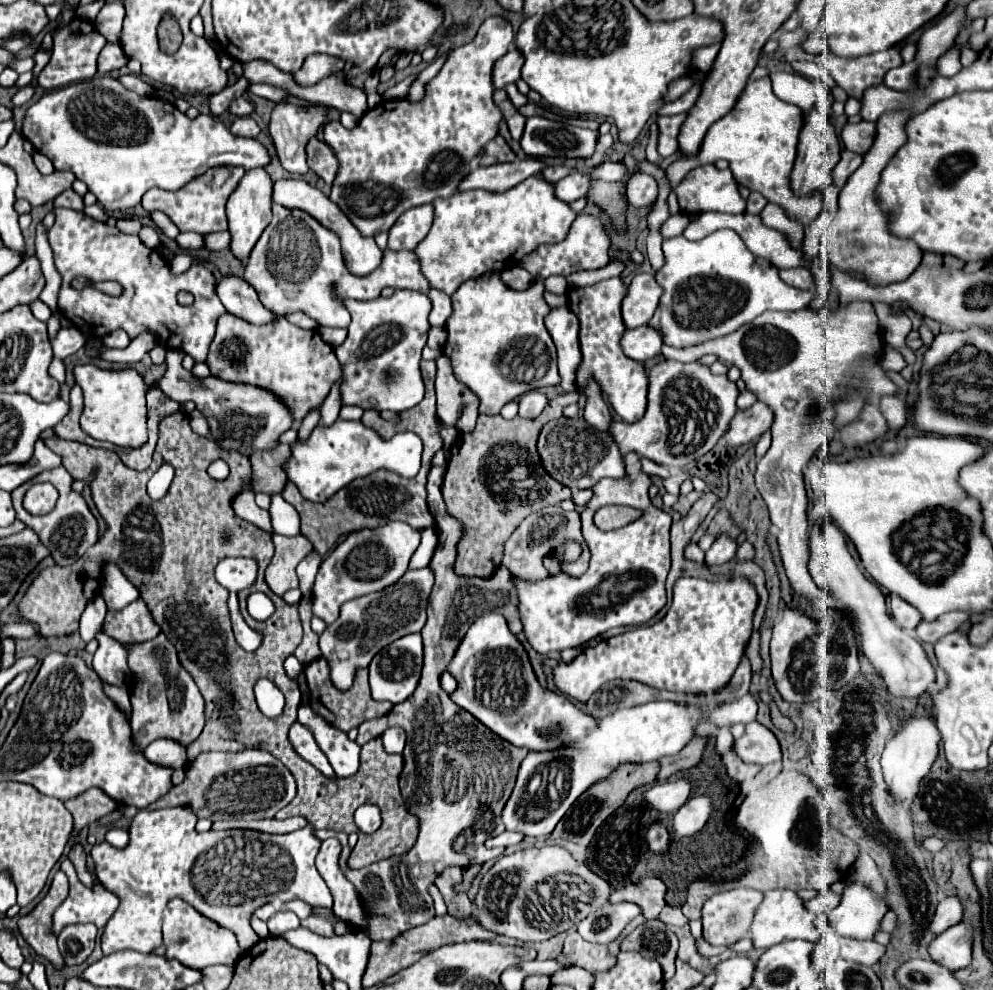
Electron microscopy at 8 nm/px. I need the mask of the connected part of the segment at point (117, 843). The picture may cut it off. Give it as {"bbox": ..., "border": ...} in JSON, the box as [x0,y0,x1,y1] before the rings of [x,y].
{"bbox":[106,827,128,847],"border":[[[112,827],[108,833],[106,833],[106,841],[114,847],[124,847],[128,843],[128,831],[126,829],[118,829],[118,827]]]}

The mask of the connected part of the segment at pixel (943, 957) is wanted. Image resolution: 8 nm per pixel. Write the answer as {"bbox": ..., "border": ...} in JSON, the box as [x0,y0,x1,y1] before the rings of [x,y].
{"bbox":[930,921,974,971],"border":[[[960,921],[932,941],[930,955],[936,963],[948,967],[950,971],[958,971],[962,967],[968,967],[972,961],[972,941],[974,927]]]}

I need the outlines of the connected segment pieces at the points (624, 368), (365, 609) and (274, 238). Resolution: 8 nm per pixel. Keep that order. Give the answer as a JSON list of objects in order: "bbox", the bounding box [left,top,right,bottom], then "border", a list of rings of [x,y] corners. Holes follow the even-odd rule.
[{"bbox":[568,277,648,423],"border":[[[612,277],[600,281],[590,287],[572,287],[568,289],[568,307],[580,319],[580,349],[582,349],[582,363],[578,365],[576,381],[578,391],[582,393],[588,381],[596,381],[600,391],[608,397],[612,409],[626,421],[634,423],[634,419],[642,419],[646,411],[646,391],[648,391],[648,371],[644,363],[634,361],[622,353],[620,339],[626,327],[622,325],[622,297],[626,297],[626,285],[620,277]]]},{"bbox":[320,567,434,689],"border":[[[430,567],[410,569],[400,581],[396,581],[388,589],[346,601],[342,605],[340,617],[332,625],[328,625],[326,631],[320,635],[322,657],[328,659],[330,677],[338,689],[350,689],[356,669],[368,667],[372,657],[380,649],[424,627],[432,585],[434,585],[434,571]]]},{"bbox":[244,203,430,327],"border":[[[274,203],[272,213],[272,223],[266,227],[250,253],[244,279],[256,289],[262,305],[276,315],[302,311],[316,319],[320,325],[348,327],[350,313],[344,305],[346,299],[376,299],[385,287],[430,291],[430,283],[426,281],[426,277],[422,277],[414,251],[386,249],[378,269],[374,269],[366,277],[356,277],[346,269],[340,251],[340,237],[332,229],[320,225],[306,211],[286,209]],[[334,293],[340,293],[340,299],[336,299]]]}]

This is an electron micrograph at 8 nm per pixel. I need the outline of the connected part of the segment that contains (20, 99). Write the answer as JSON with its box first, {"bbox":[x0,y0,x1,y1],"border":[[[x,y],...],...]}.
{"bbox":[12,85,34,107],"border":[[[26,85],[26,87],[22,87],[22,89],[18,89],[18,91],[14,93],[14,97],[12,97],[12,105],[14,105],[14,107],[24,105],[26,101],[30,101],[32,95],[34,95],[34,89],[32,89],[30,85]]]}

